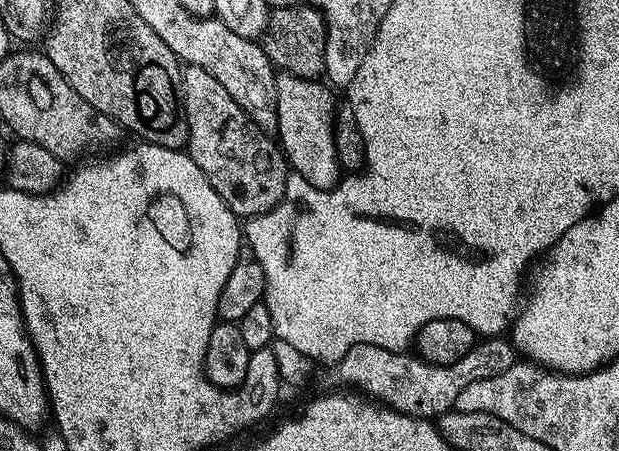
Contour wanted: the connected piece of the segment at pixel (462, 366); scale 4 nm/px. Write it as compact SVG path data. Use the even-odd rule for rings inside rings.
M502 335L481 338L464 359L456 359L456 363L447 365L437 365L410 355L406 351L375 345L353 345L348 355L338 361L336 372L346 384L343 386L353 387L369 398L377 399L387 409L407 413L409 417L437 419L454 408L456 398L468 383L476 383L476 379L492 379L492 375L500 375L516 363L513 340Z

